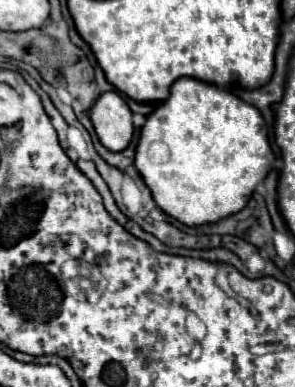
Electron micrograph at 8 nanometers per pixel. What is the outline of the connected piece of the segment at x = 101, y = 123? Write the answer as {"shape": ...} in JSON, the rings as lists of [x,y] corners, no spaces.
{"shape":[[[117,91],[103,93],[91,107],[91,123],[103,147],[123,151],[133,137],[133,113]]]}

